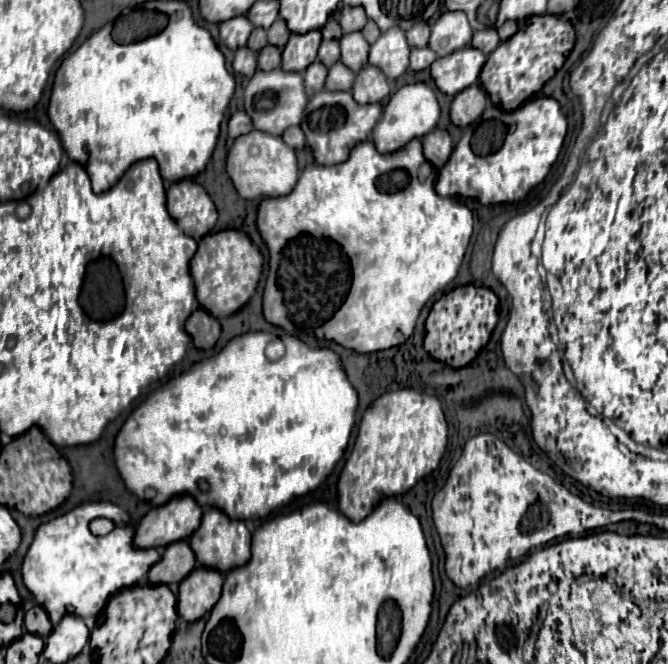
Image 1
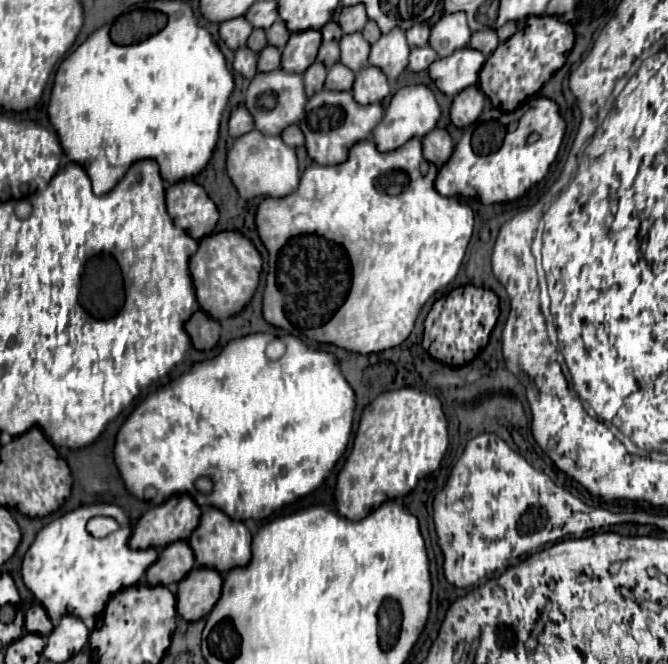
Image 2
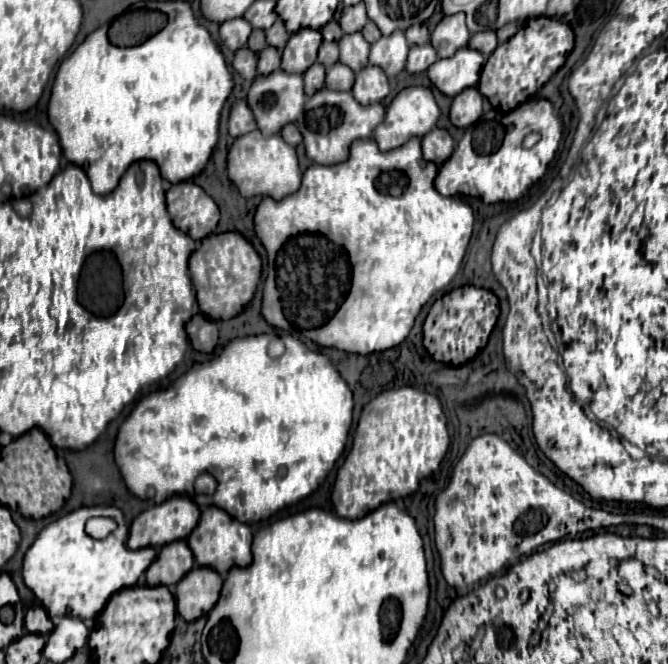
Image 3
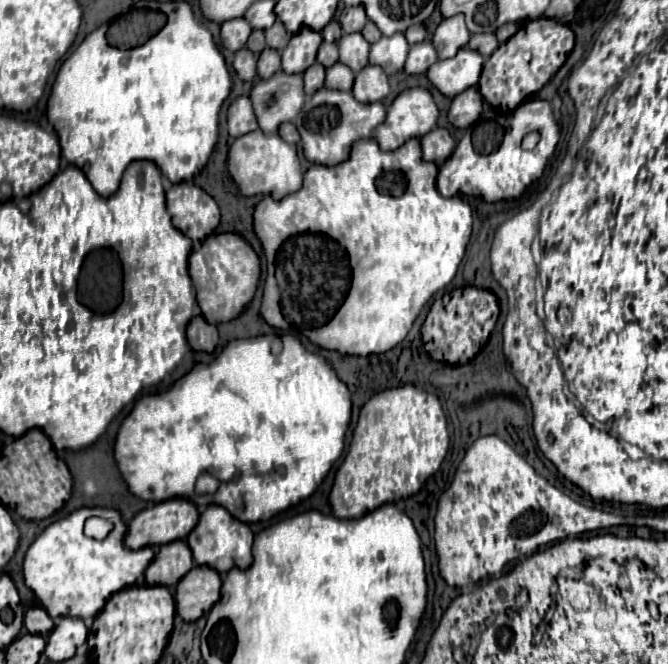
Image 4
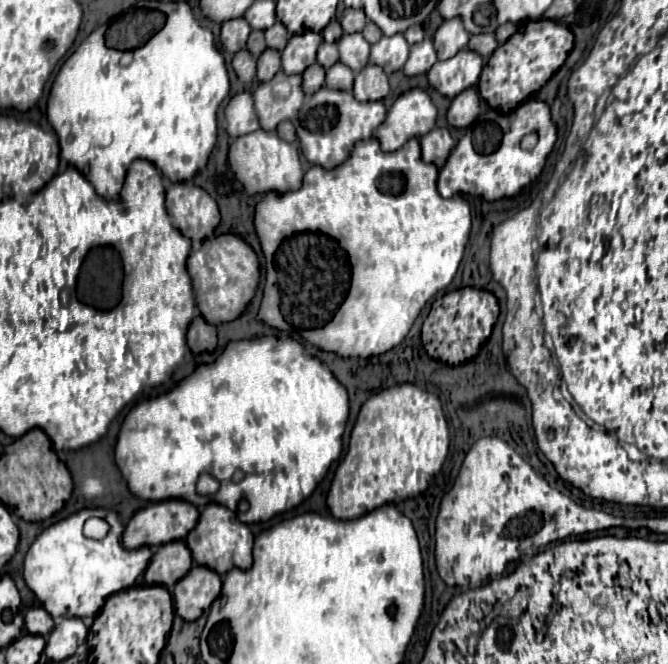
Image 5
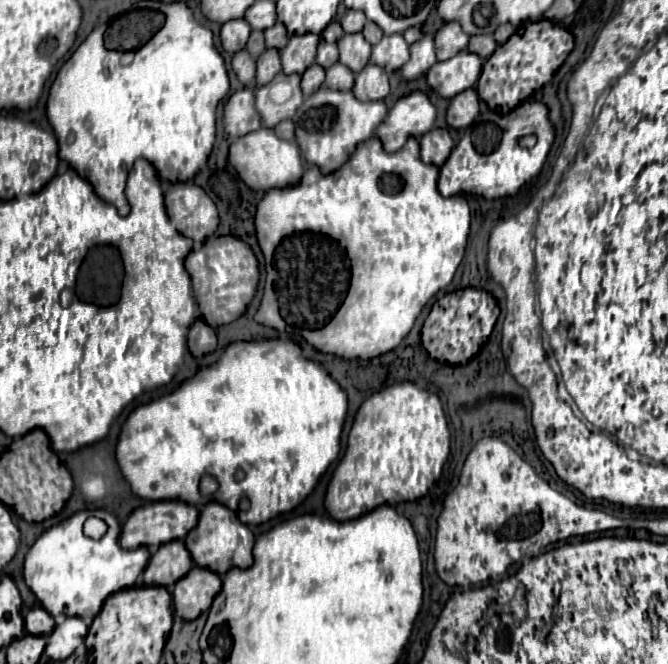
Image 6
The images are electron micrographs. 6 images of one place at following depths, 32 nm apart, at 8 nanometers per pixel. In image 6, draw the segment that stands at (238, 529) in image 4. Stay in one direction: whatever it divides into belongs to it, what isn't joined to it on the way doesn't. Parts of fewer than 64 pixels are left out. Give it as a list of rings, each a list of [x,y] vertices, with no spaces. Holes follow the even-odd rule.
[[[208,502],[204,510],[200,512],[200,522],[194,530],[188,532],[184,538],[184,544],[194,560],[196,566],[200,568],[210,568],[216,574],[228,572],[228,568],[250,568],[252,564],[252,546],[254,546],[254,534],[246,524],[234,516],[230,508],[226,508],[220,502]]]

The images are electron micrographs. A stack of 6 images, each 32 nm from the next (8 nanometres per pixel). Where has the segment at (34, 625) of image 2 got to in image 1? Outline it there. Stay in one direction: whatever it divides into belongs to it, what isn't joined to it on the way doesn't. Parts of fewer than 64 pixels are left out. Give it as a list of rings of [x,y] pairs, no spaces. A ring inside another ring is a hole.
[[[34,606],[24,616],[24,626],[28,632],[38,636],[48,636],[52,632],[52,622],[42,606]]]

